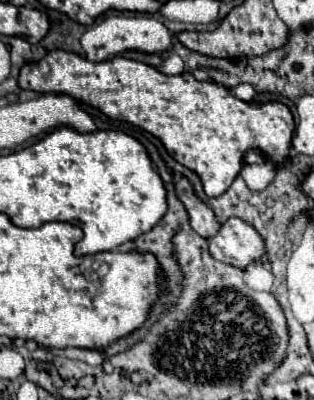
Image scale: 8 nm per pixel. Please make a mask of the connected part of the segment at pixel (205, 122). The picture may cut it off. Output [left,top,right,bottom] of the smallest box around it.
[19,50,295,196]

